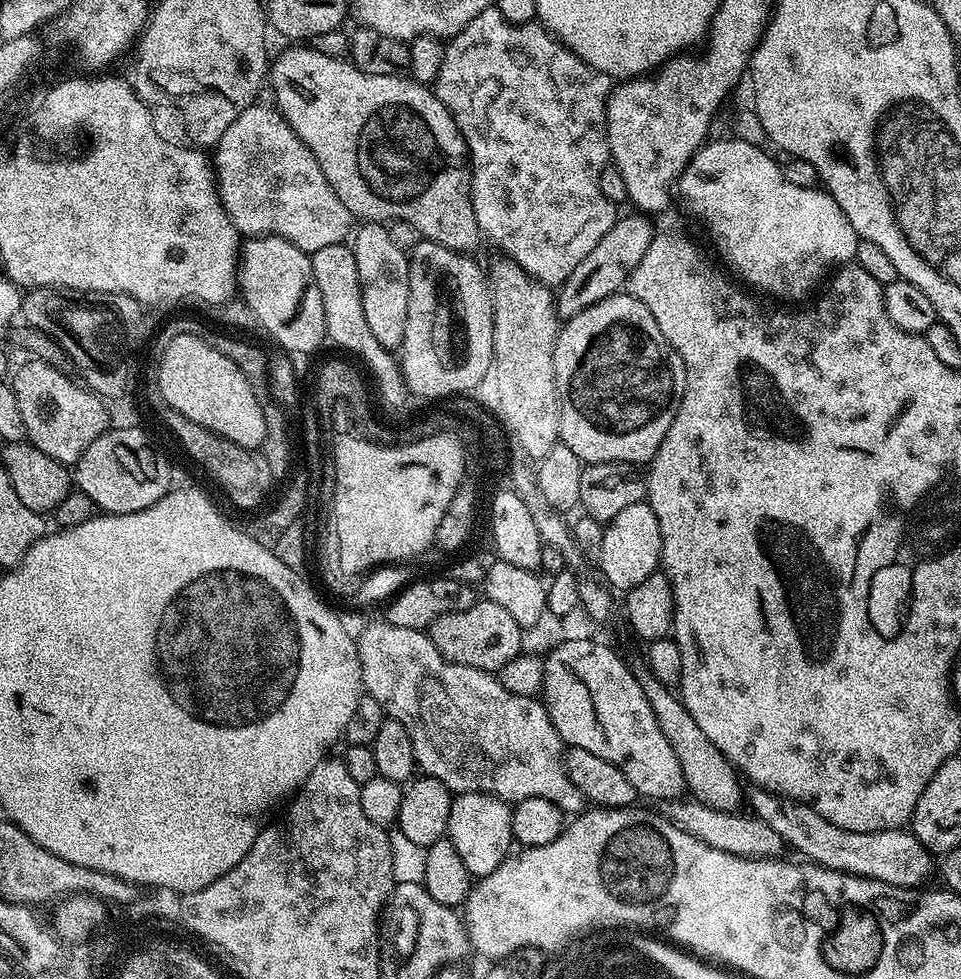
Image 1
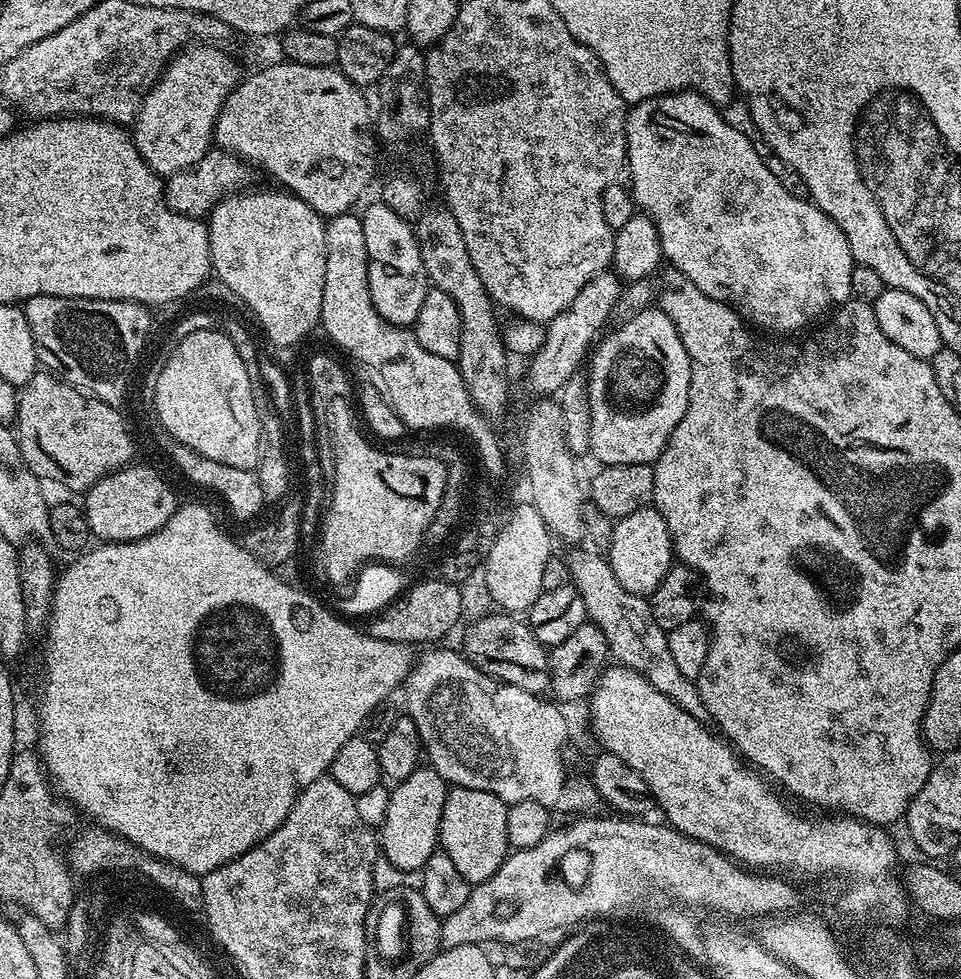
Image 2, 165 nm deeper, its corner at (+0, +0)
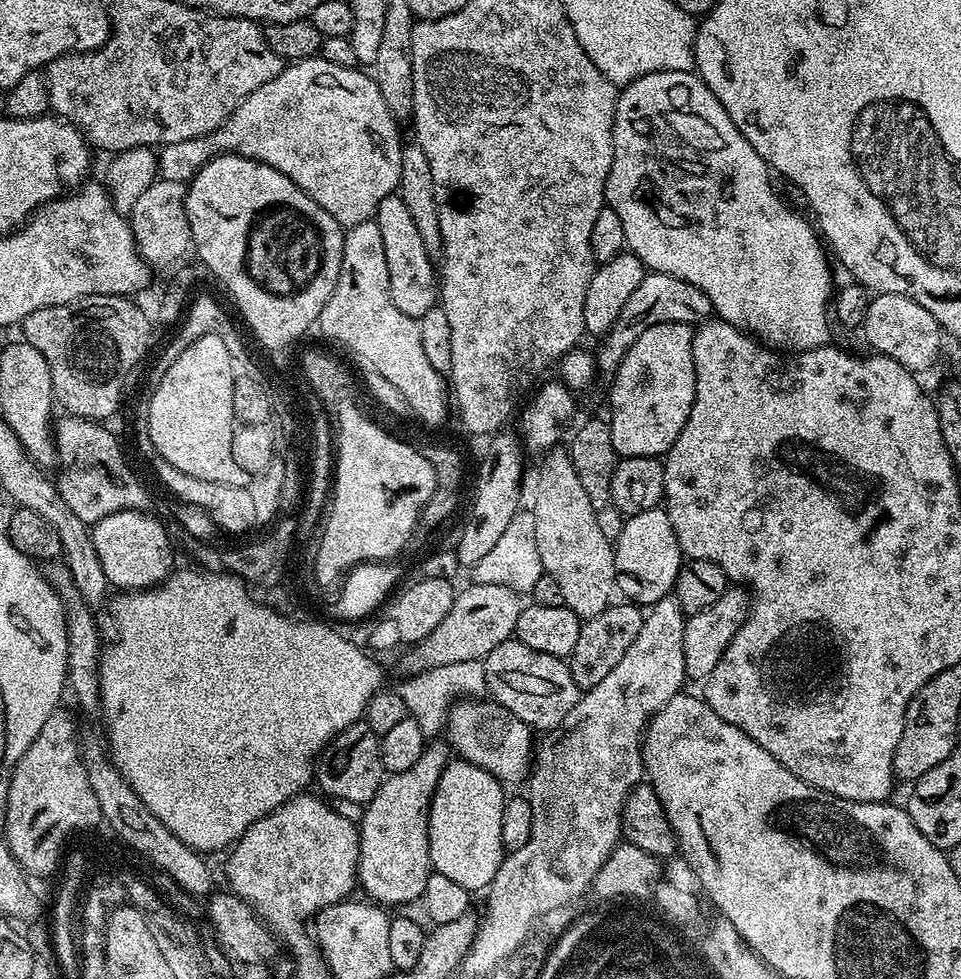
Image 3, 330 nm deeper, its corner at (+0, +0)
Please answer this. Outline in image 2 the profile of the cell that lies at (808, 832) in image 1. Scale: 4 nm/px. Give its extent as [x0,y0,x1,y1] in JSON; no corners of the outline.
[567,548,711,723]

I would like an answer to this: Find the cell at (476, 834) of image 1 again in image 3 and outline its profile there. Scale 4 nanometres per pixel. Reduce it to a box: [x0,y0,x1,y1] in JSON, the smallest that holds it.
[428,758,506,894]

